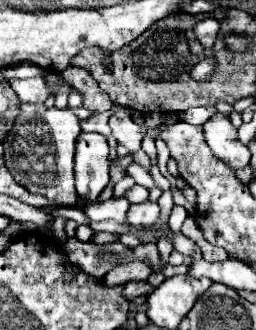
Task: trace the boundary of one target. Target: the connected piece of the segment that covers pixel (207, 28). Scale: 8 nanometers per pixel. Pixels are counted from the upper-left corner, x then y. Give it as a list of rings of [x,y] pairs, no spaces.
[[[204,18],[202,22],[198,22],[194,26],[194,32],[196,32],[196,38],[200,40],[200,44],[208,48],[208,46],[214,44],[216,34],[218,34],[218,28],[220,28],[220,24],[214,18]]]

